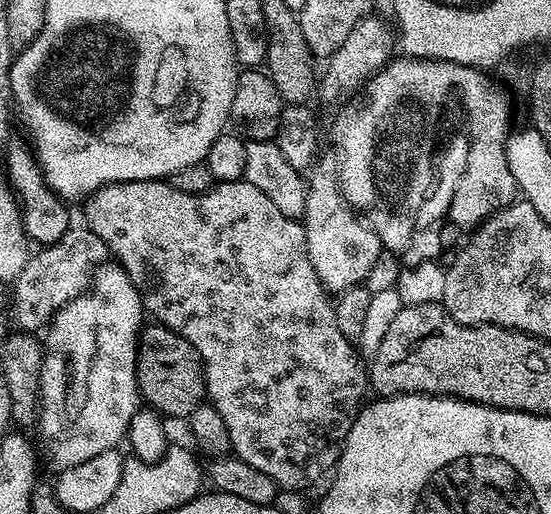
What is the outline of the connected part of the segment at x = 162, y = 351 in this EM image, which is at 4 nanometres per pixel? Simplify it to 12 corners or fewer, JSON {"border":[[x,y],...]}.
{"border":[[146,325],[141,402],[185,420],[207,398],[206,368],[184,336]]}

